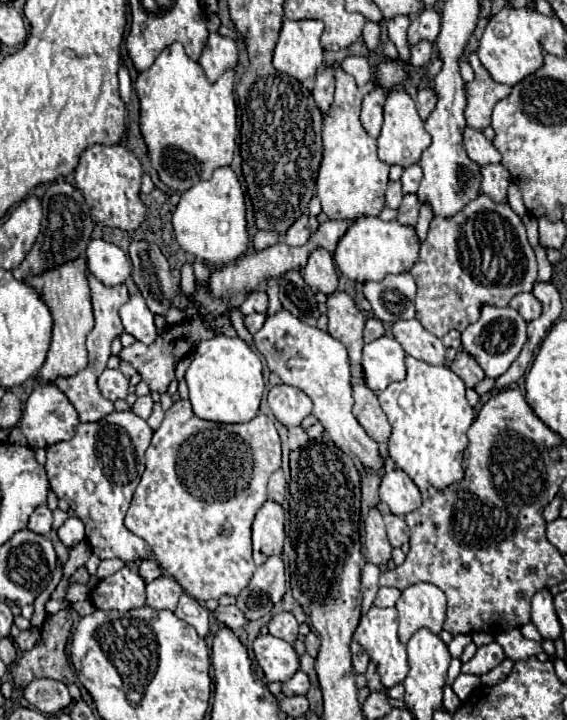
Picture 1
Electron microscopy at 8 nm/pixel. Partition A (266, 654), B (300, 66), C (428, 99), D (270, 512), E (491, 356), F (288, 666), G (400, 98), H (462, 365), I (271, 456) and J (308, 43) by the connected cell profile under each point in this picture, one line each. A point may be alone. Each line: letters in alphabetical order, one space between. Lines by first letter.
A F
B J
C
D
E
G
H
I

